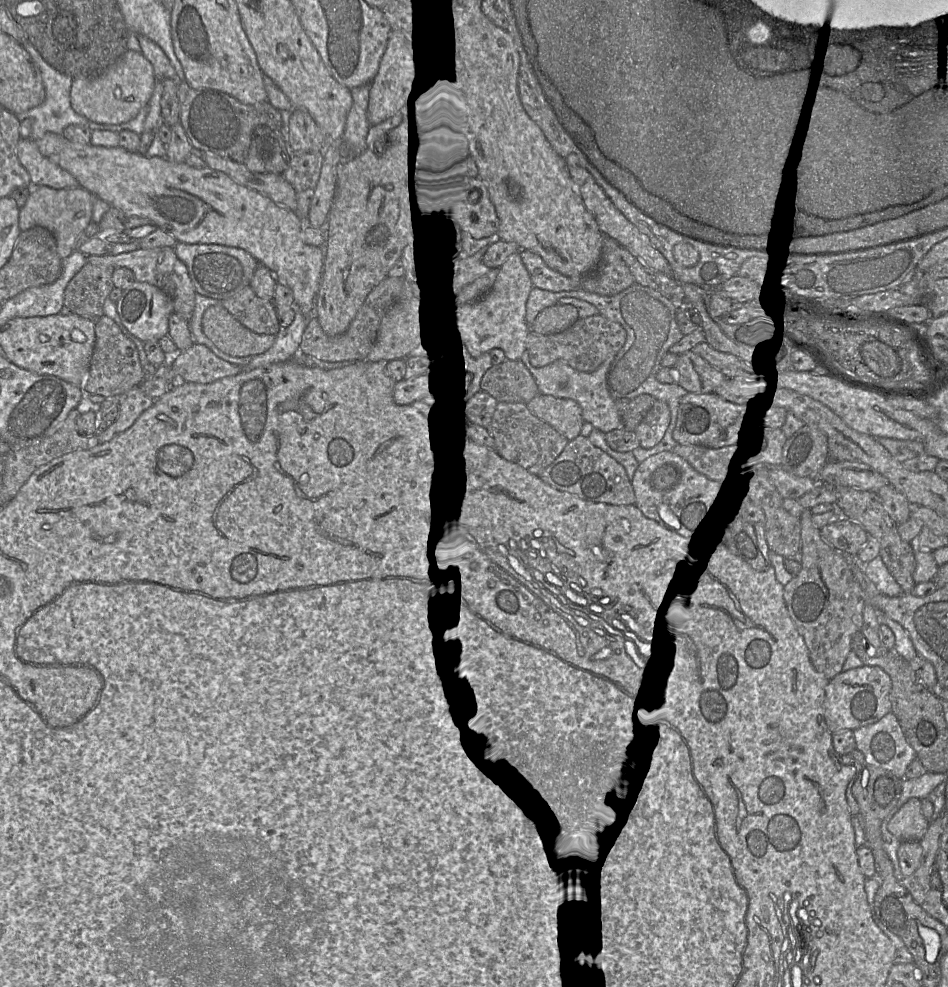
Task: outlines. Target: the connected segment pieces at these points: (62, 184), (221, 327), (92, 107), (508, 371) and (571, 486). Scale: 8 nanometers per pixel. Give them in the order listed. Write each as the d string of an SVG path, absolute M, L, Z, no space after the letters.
M22 136L17 143L16 153L30 175L32 186L48 186L53 189L80 187L71 173L41 154L33 138Z
M221 303L208 307L202 316L202 330L222 352L235 357L266 352L276 336L257 334L242 325Z
M127 50L101 76L94 79L73 79L70 102L73 110L98 124L122 124L133 118L147 105L156 84L152 64L141 52Z
M520 360L493 365L482 378L482 392L499 402L524 403L540 394L532 374Z
M579 435L568 442L560 455L538 477L553 488L593 502L632 505L636 502L632 481L625 468L606 452L596 447L588 436Z

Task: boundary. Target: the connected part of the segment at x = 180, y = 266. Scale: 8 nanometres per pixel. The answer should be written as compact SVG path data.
M172 247L137 249L118 255L89 255L87 263L109 268L125 267L130 269L137 282L151 284L168 295L174 306L174 313L186 321L190 321L195 307L195 289L189 277L186 265L176 256Z

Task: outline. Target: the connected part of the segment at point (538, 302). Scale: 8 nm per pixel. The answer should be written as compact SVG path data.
M637 282L613 296L603 296L582 289L552 292L533 287L526 304L528 325L531 326L534 323L541 311L558 304L558 301L563 297L577 298L593 304L598 308L600 315L618 322L627 332L626 343L617 353L607 376L607 387L610 396L614 400L632 400L639 395L649 394L656 400L668 404L672 422L676 422L680 400L689 392L679 384L659 382L657 373L662 368L661 362L664 356L674 344L684 337L677 322L677 308L681 303L676 303L658 291Z

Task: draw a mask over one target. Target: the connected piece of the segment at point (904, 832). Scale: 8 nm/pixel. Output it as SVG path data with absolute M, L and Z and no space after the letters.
M910 798L890 819L888 830L901 842L920 842L929 828L930 821L922 813L921 800Z

